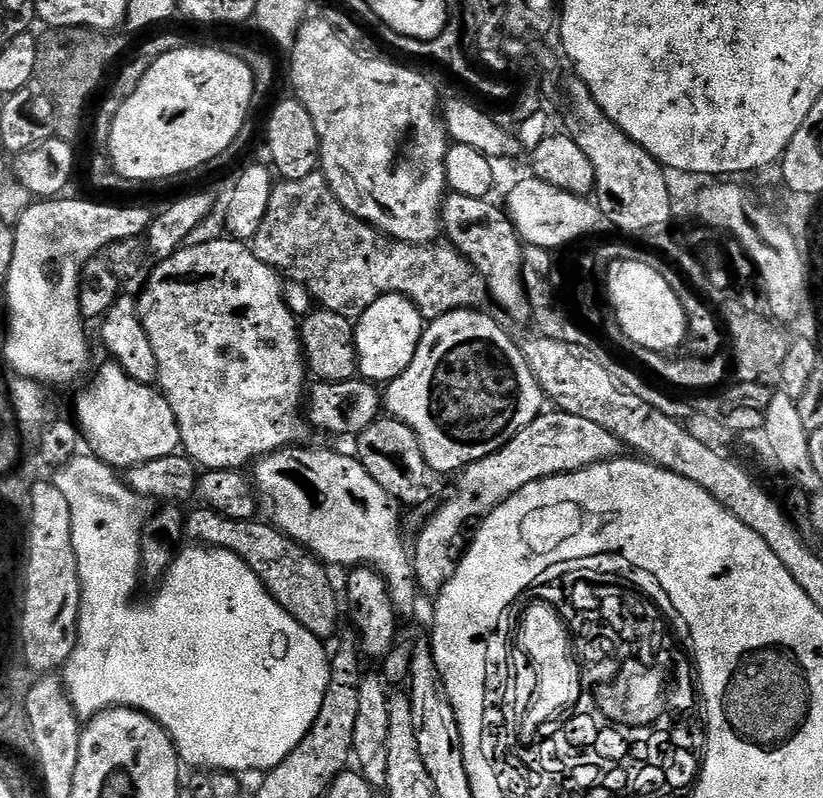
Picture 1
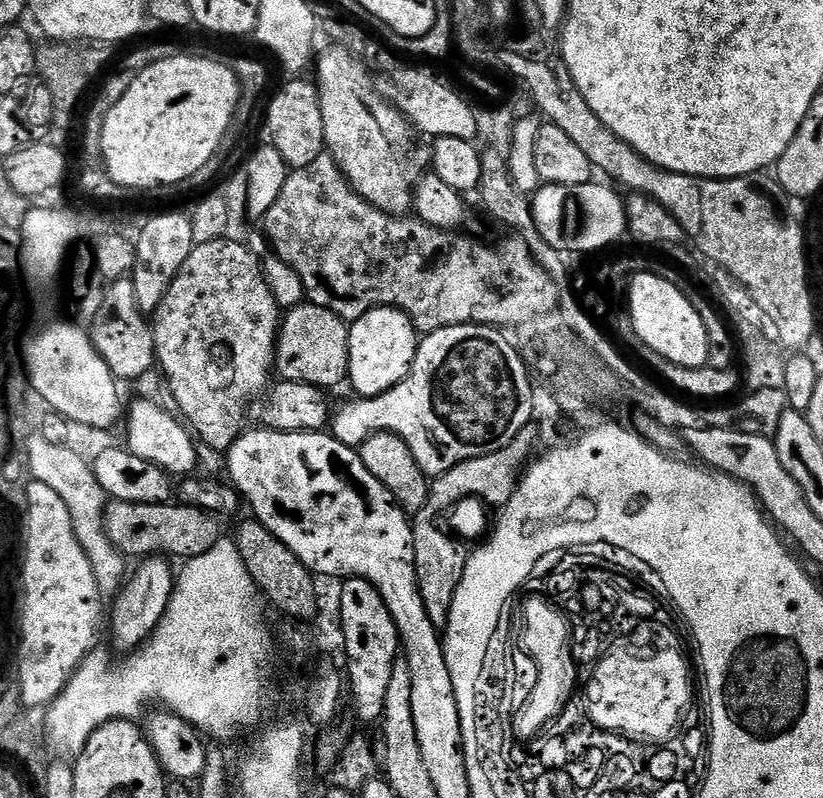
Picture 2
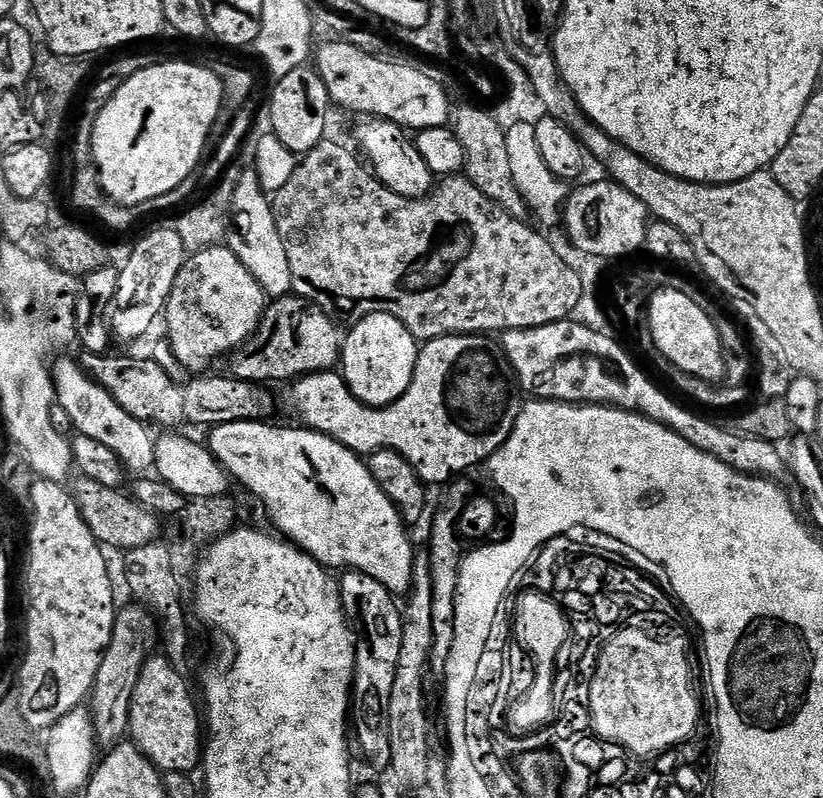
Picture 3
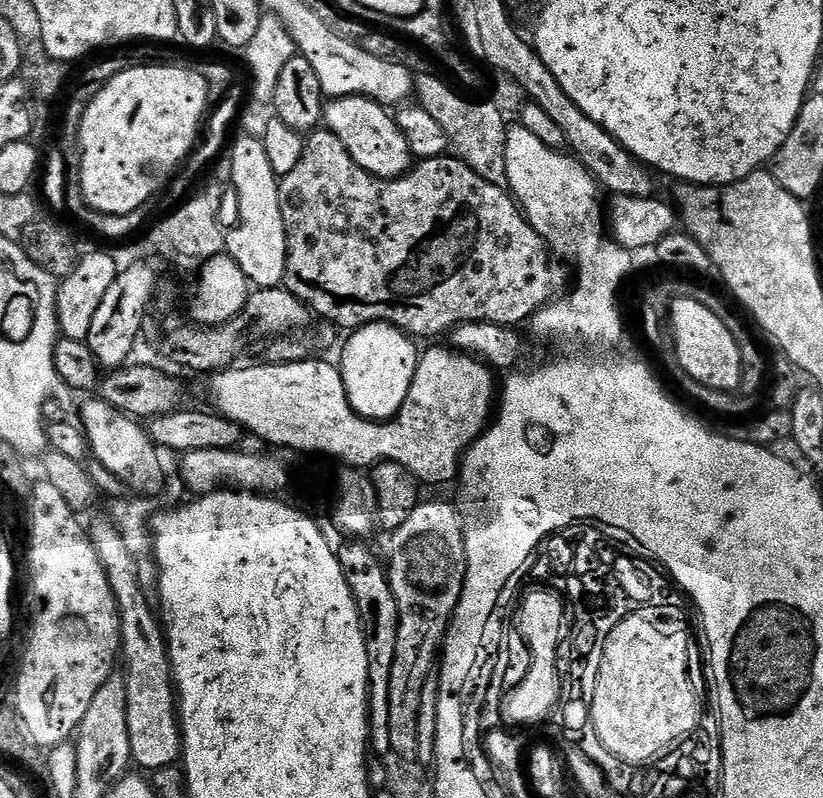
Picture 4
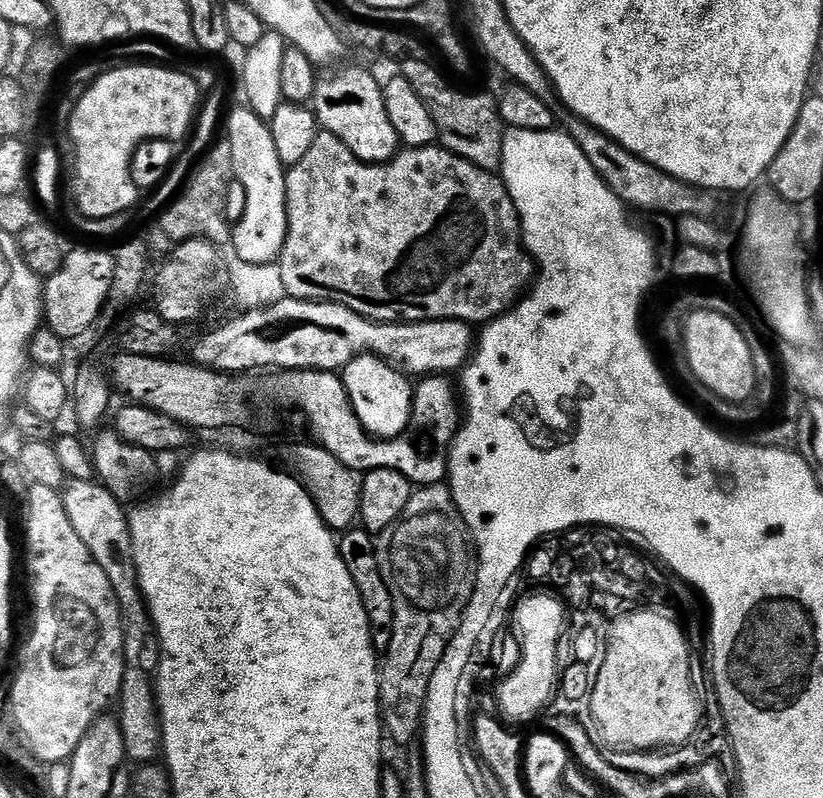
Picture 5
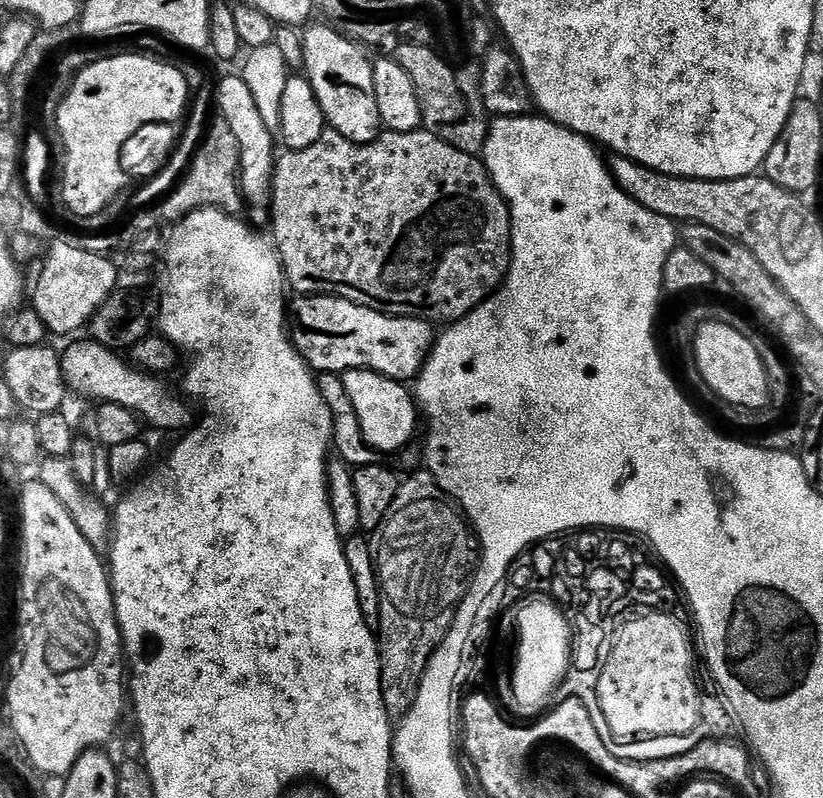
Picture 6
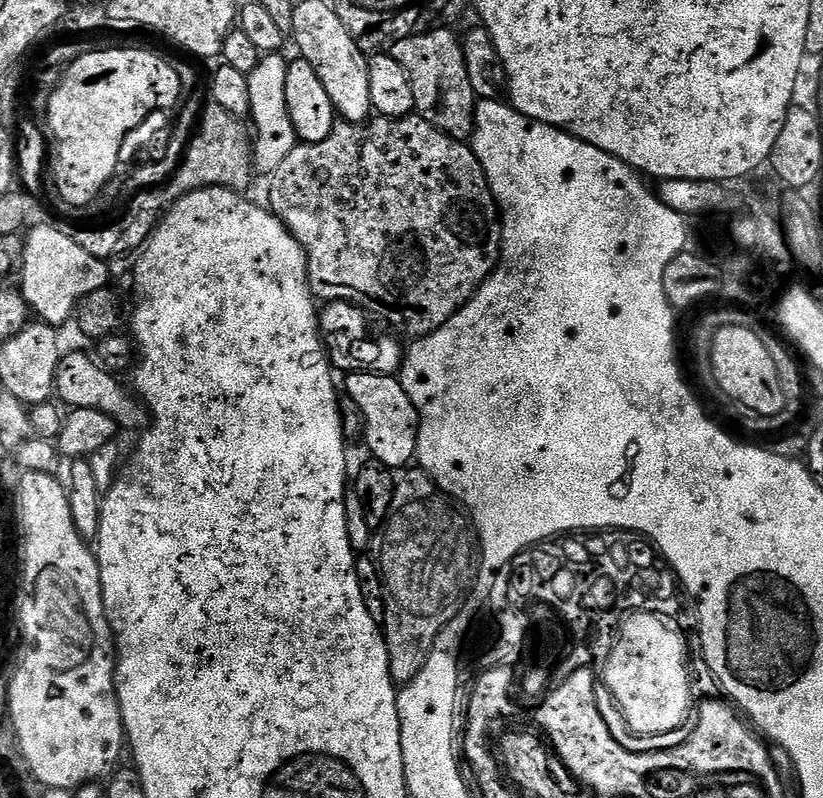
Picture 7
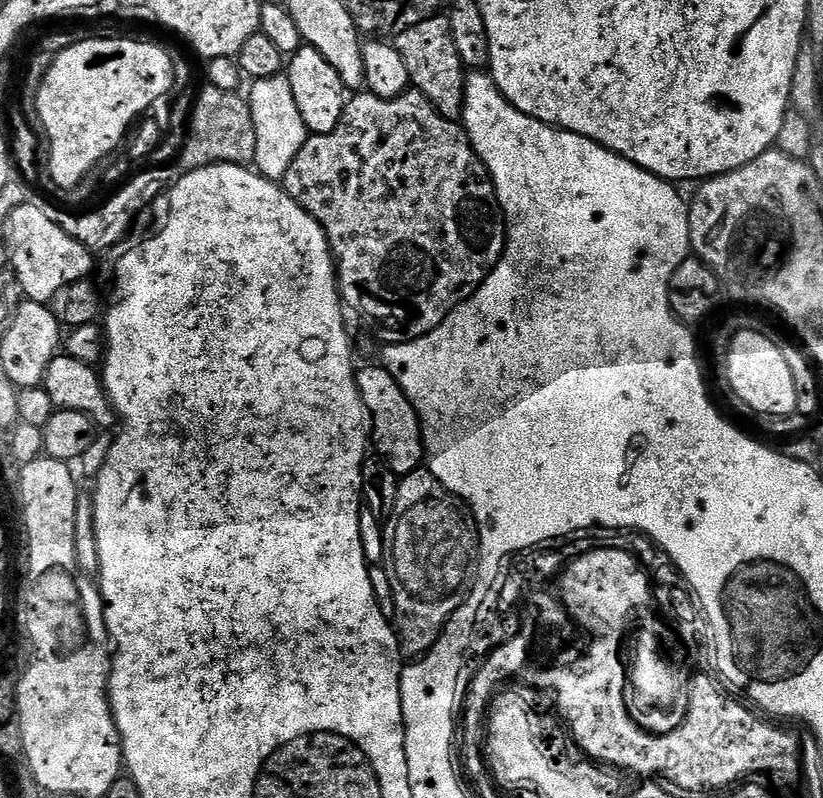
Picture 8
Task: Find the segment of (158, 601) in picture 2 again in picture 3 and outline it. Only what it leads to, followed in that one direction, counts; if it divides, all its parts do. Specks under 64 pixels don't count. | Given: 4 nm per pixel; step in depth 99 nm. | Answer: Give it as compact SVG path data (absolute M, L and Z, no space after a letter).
M138 604L124 605L117 611L110 646L103 654L96 680L88 699L88 712L92 719L93 737L102 746L112 746L128 732L129 706L134 686L141 674L141 666L148 657L146 634L151 622L149 611Z

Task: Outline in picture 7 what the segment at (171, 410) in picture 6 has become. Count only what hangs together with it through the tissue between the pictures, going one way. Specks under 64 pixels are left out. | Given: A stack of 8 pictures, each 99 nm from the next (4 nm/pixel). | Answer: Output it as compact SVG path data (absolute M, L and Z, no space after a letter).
M72 352L69 356L68 353L61 355L60 365L56 371L55 395L59 397L69 409L89 408L90 410L102 410L108 416L113 416L121 429L147 429L150 424L150 413L148 409L144 407L143 403L141 403L129 389L128 393L127 390L103 368L103 366L105 367L103 363L97 362L91 355L89 356L90 357L84 352Z

